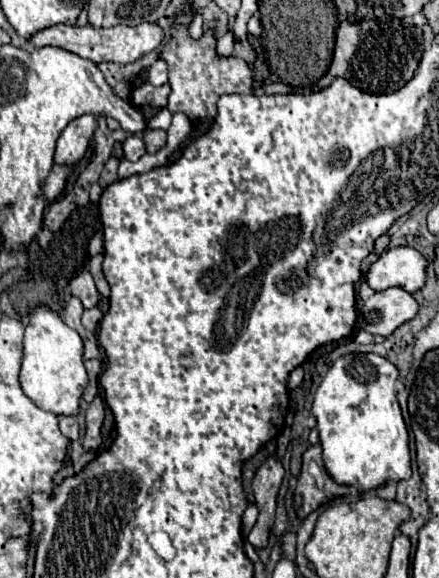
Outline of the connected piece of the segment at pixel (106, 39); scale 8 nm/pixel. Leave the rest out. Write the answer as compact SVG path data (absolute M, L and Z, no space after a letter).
M143 23L137 27L127 27L127 25L117 25L117 27L109 27L109 29L95 29L95 27L75 27L75 25L55 25L49 29L39 31L31 43L35 47L45 47L45 45L53 45L53 47L61 47L67 49L71 53L77 53L85 59L91 59L95 63L103 63L103 61L115 61L115 63L131 63L135 59L139 59L141 55L153 51L155 47L159 47L163 39L163 33L157 25L153 23Z

